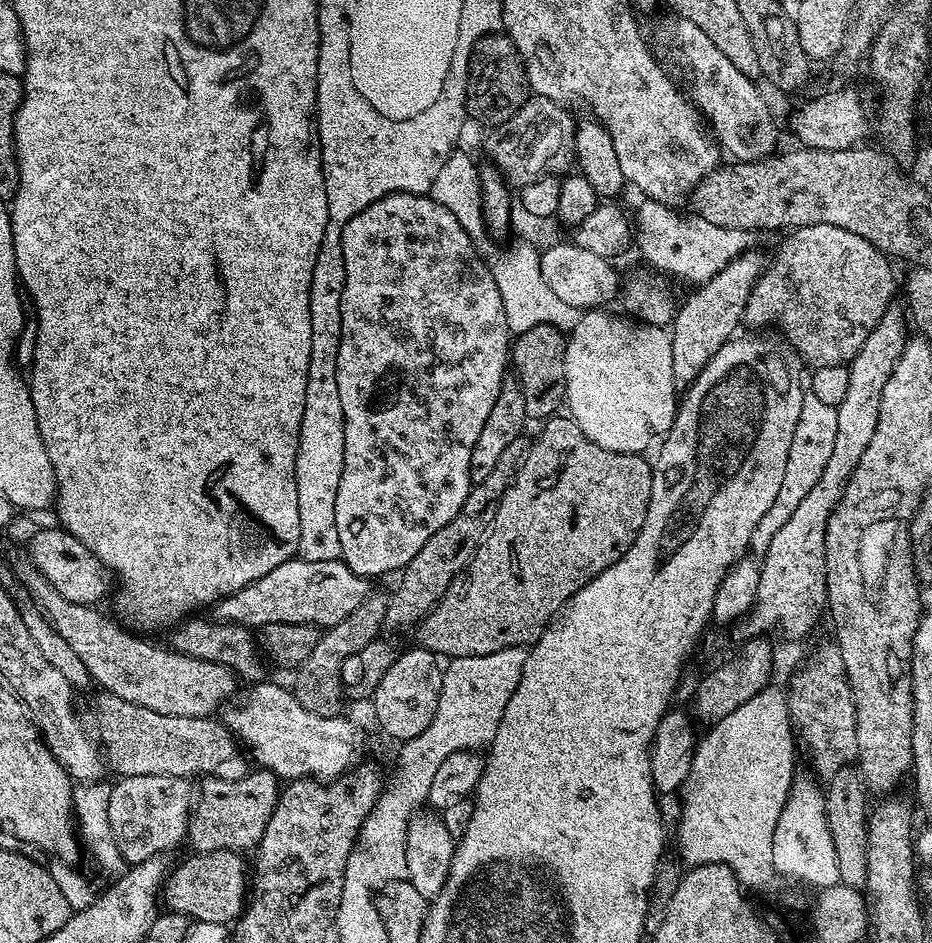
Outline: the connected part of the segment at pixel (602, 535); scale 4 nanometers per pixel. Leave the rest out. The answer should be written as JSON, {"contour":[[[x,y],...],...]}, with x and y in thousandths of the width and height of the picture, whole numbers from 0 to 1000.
{"contour":[[[605,439],[589,441],[583,446],[579,459],[575,462],[575,468],[569,471],[563,478],[558,495],[554,497],[554,506],[549,509],[549,514],[539,524],[534,532],[534,545],[530,545],[530,554],[526,562],[519,567],[519,574],[515,576],[515,582],[509,587],[509,592],[503,596],[502,601],[494,608],[492,613],[485,618],[474,630],[466,644],[459,648],[458,653],[446,663],[444,673],[445,682],[452,687],[467,691],[469,697],[484,698],[487,696],[512,696],[513,694],[530,694],[530,689],[540,687],[560,687],[574,683],[575,678],[588,666],[588,663],[597,656],[599,650],[608,641],[609,635],[624,621],[629,621],[646,604],[659,600],[680,579],[680,571],[685,571],[685,562],[689,562],[689,554],[693,554],[693,541],[697,532],[697,520],[700,519],[701,493],[695,492],[690,487],[690,483],[680,480],[660,480],[658,477],[648,477],[641,470],[635,469],[621,455],[617,446]]]}

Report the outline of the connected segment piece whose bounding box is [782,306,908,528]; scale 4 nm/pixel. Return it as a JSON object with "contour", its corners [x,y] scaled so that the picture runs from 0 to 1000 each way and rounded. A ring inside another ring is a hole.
{"contour":[[[958,324],[953,328],[943,339],[942,346],[929,358],[926,370],[911,383],[908,419],[897,432],[899,453],[896,457],[895,477],[883,495],[882,506],[856,534],[856,539],[839,555],[842,560],[886,560],[895,537],[902,530],[912,503],[920,496],[933,464],[937,463],[938,453],[942,448],[946,415],[950,414],[951,405],[954,404],[954,399],[958,396],[959,388],[974,362],[970,346],[972,333],[969,328],[966,330],[964,327]]]}

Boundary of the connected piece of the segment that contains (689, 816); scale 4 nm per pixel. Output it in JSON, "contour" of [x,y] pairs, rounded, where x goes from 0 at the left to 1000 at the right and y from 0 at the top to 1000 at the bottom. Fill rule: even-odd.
{"contour":[[[832,727],[822,729],[813,736],[809,736],[809,740],[805,740],[805,744],[798,745],[797,749],[792,749],[792,753],[788,753],[788,757],[779,757],[779,761],[775,761],[770,767],[763,769],[762,774],[756,776],[760,777],[758,777],[756,780],[753,780],[753,788],[750,788],[744,796],[742,815],[738,821],[738,828],[732,840],[731,867],[727,875],[727,882],[730,882],[731,908],[729,911],[738,918],[746,918],[749,916],[778,916],[778,918],[789,927],[791,933],[794,934],[799,943],[806,944],[806,942],[815,942],[819,937],[826,936],[833,929],[833,924],[830,923],[830,880],[835,876],[835,865],[839,863],[839,855],[843,855],[843,844],[848,842],[850,832],[849,830],[842,829],[842,831],[836,836],[835,832],[828,831],[827,825],[824,824],[823,812],[820,810],[810,810],[798,788],[811,789],[814,787],[815,780],[851,779],[852,769],[850,767],[850,759],[845,755],[844,737],[842,737],[838,731],[836,734]]]}

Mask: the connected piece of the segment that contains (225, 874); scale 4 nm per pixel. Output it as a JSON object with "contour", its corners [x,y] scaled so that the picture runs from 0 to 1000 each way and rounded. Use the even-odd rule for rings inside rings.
{"contour":[[[234,901],[233,903],[220,903],[218,906],[203,907],[203,912],[191,920],[186,919],[178,936],[174,943],[174,954],[179,966],[190,967],[201,971],[206,978],[230,978],[241,982],[256,977],[264,962],[264,912],[256,903],[244,903]]]}

